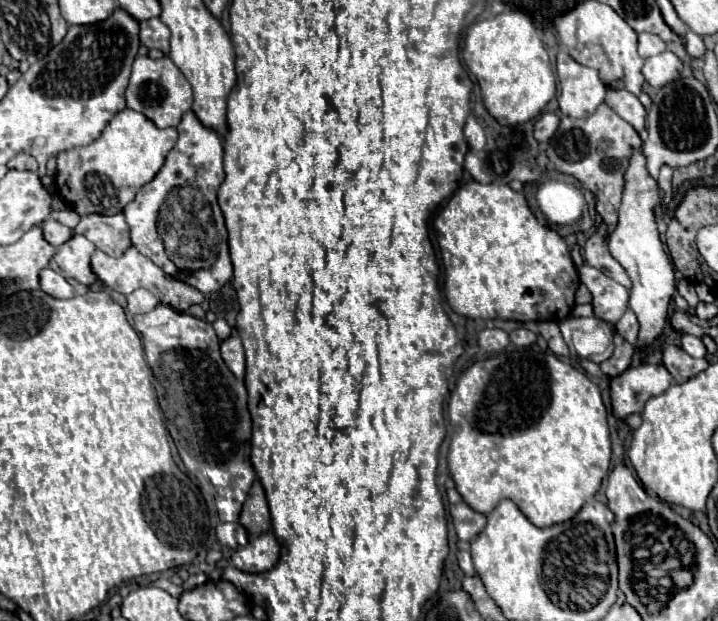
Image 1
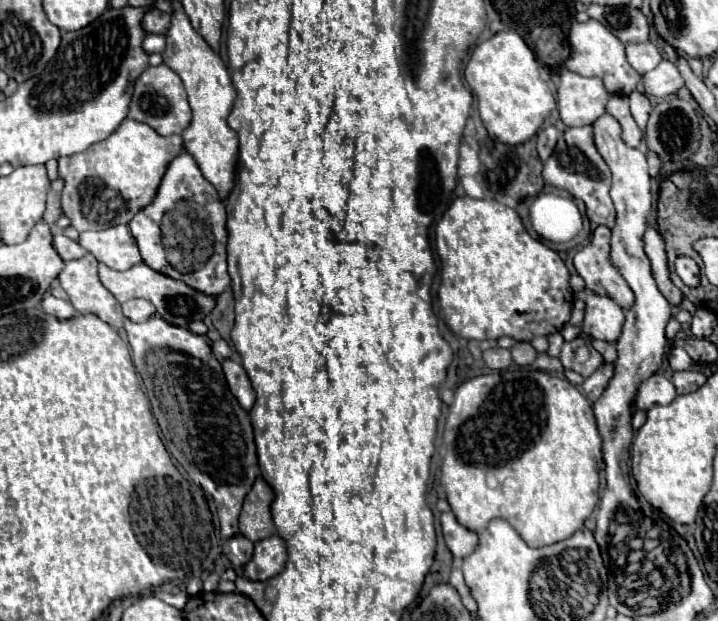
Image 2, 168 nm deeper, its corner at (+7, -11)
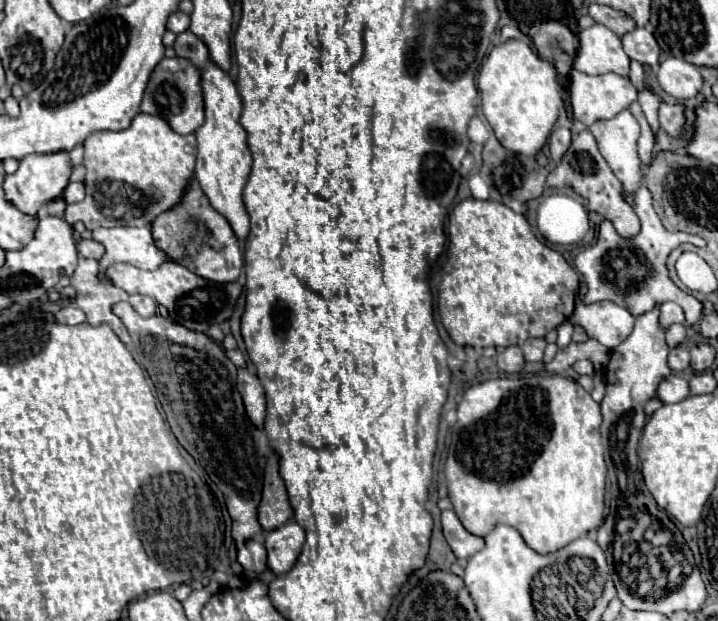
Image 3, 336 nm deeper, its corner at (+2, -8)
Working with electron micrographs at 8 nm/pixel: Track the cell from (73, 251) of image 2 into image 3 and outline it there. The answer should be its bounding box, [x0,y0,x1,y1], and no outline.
[76,240,104,260]

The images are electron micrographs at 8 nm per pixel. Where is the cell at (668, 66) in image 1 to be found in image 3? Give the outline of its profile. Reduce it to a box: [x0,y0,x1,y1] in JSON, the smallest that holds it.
[658,56,702,100]

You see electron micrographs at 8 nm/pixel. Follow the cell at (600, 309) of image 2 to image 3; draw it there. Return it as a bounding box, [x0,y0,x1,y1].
[570,302,634,348]

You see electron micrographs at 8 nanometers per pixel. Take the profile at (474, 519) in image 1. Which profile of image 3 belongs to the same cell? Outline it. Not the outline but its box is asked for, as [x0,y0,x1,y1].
[442,510,484,560]

